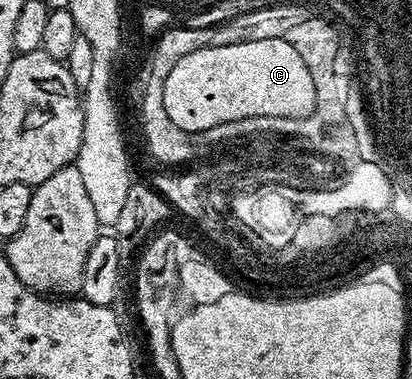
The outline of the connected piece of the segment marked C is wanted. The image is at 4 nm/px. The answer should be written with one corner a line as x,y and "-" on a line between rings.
285,38
275,40
251,40
226,46
204,46
191,56
183,56
167,84
163,84
163,108
175,124
187,134
203,129
215,128
216,125
231,121
246,120
248,117
283,117
305,120
315,108
315,84
311,84
311,72
295,48

